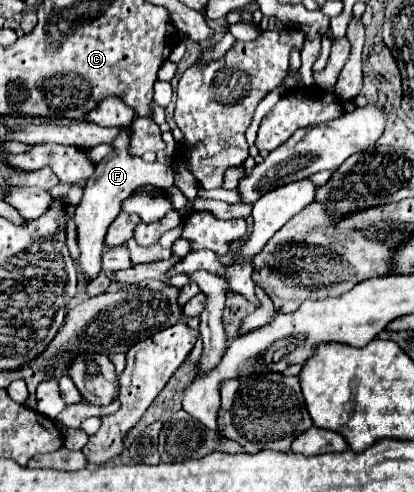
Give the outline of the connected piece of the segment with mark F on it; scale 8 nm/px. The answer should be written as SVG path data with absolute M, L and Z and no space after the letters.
M123 127L121 133L111 141L115 151L95 165L97 171L93 171L93 179L89 179L89 183L85 183L83 197L75 209L75 223L77 223L79 249L81 249L77 267L83 271L85 283L93 281L101 271L101 249L103 249L105 233L107 233L107 227L111 225L111 221L119 215L121 203L141 185L151 183L151 185L157 185L163 189L169 189L173 185L171 165L145 163L141 157L129 155L129 139L131 139L131 131L129 131L129 127Z

